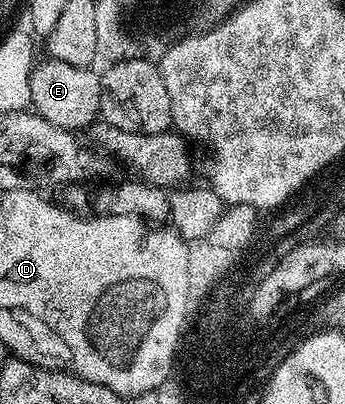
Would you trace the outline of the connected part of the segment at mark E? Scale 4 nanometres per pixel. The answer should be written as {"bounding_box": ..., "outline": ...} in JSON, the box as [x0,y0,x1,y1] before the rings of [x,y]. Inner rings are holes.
{"bounding_box":[31,58,103,130],"outline":[[[52,58],[38,59],[31,74],[31,108],[37,115],[47,118],[60,128],[82,130],[101,112],[103,80],[89,66],[68,64]]]}

